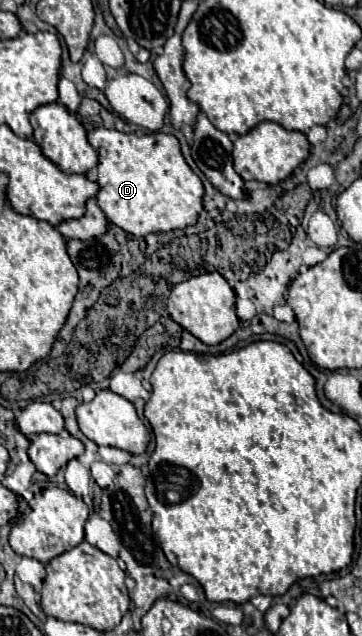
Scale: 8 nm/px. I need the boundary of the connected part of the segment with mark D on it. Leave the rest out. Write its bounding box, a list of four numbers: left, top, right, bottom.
[88,128,202,236]

